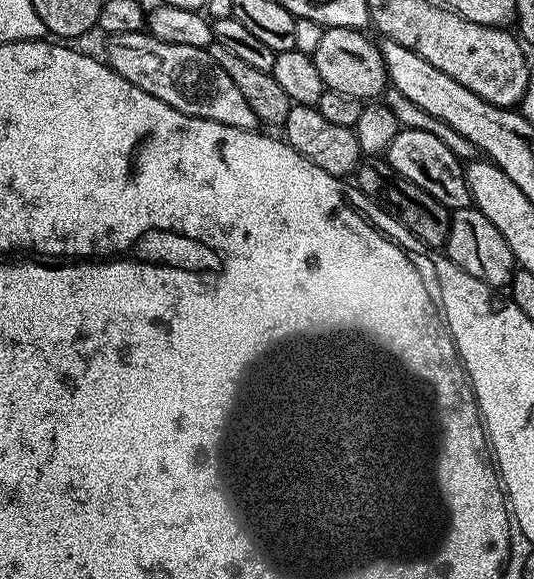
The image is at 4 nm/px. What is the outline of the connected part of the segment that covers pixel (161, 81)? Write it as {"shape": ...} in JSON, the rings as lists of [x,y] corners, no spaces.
{"shape":[[[145,30],[119,31],[107,34],[105,38],[101,54],[106,66],[120,77],[132,81],[132,85],[144,89],[144,93],[152,93],[152,97],[172,105],[172,109],[185,115],[220,121],[249,131],[259,126],[256,113],[252,113],[252,105],[244,101],[240,89],[232,85],[232,77],[220,69],[209,50],[155,39]]]}

